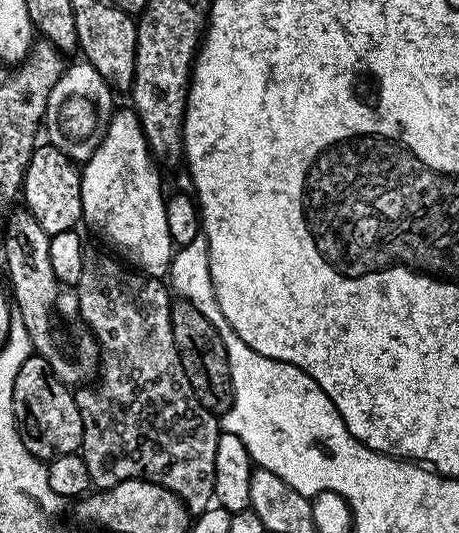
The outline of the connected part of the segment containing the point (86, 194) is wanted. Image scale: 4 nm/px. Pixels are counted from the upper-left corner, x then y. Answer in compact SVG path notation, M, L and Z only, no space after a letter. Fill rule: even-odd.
M115 111L100 146L80 168L82 220L90 223L100 235L107 236L116 247L123 248L137 271L162 278L169 273L176 245L168 234L166 196L157 167L136 113Z

